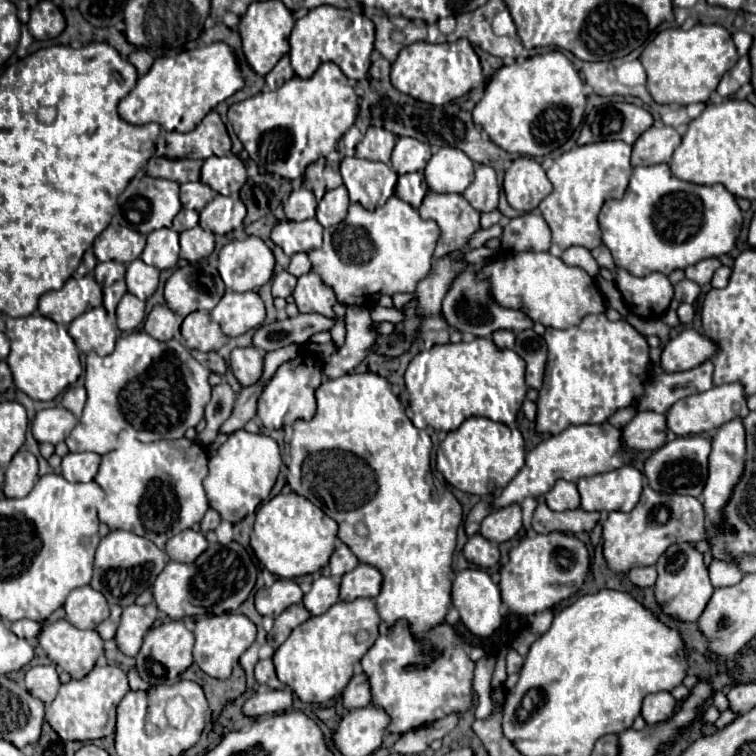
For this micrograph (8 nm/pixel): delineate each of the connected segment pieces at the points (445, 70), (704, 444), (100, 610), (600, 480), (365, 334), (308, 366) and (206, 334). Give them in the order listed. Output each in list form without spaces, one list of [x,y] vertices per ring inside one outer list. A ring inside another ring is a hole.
[[[456,40],[446,44],[430,44],[430,42],[414,42],[404,46],[392,64],[392,86],[402,94],[408,94],[426,104],[442,106],[452,102],[454,98],[464,96],[466,92],[484,84],[482,68],[478,54],[470,46],[468,40]]]
[[[684,436],[666,442],[656,452],[652,452],[644,462],[644,474],[648,478],[648,486],[664,494],[700,496],[708,478],[708,454],[710,454],[710,440],[704,436]]]
[[[90,586],[74,588],[64,602],[64,610],[66,620],[78,628],[96,628],[110,616],[106,598]]]
[[[624,464],[610,472],[580,478],[580,506],[586,512],[630,512],[638,504],[642,488],[642,474],[632,464]]]
[[[346,308],[346,342],[342,348],[336,350],[336,354],[328,356],[322,362],[320,370],[326,378],[338,378],[342,374],[348,374],[364,360],[376,340],[376,332],[370,328],[370,324],[372,320],[368,308]]]
[[[302,350],[294,360],[282,364],[272,380],[266,384],[262,396],[258,398],[258,418],[262,420],[264,428],[280,430],[284,424],[292,424],[294,420],[310,420],[316,414],[316,400],[314,392],[322,382],[322,374],[318,370],[320,360],[314,352]]]
[[[192,312],[182,322],[182,342],[188,348],[200,350],[200,352],[212,352],[220,350],[228,336],[222,334],[220,326],[210,318],[208,312]]]

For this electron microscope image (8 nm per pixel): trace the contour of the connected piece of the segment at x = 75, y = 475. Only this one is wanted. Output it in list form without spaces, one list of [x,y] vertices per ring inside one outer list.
[[[96,452],[66,454],[62,458],[62,476],[68,482],[90,482],[94,480],[100,466],[100,456]]]

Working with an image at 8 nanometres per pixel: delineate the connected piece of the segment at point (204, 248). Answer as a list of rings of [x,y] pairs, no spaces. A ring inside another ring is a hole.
[[[200,226],[184,230],[180,234],[180,258],[188,262],[204,260],[214,250],[214,234],[208,230],[202,230]]]

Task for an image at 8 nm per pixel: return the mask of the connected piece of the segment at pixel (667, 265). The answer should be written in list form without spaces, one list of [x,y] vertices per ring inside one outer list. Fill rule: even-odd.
[[[654,164],[634,168],[624,198],[606,200],[600,210],[598,222],[602,230],[602,242],[612,252],[616,266],[628,270],[634,276],[646,276],[652,272],[670,274],[678,268],[686,270],[702,258],[728,254],[734,248],[738,232],[742,228],[742,210],[736,204],[736,198],[722,184],[698,186],[692,182],[684,182],[674,178],[668,164]]]

